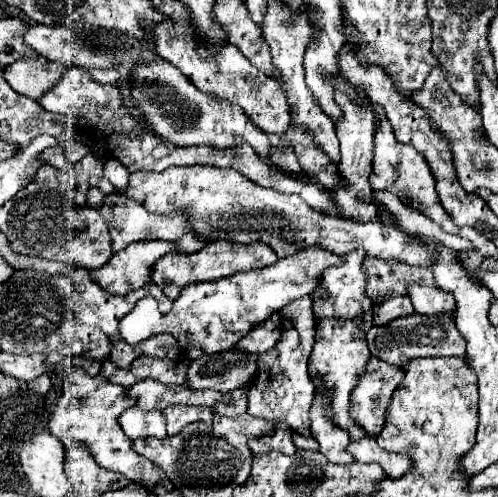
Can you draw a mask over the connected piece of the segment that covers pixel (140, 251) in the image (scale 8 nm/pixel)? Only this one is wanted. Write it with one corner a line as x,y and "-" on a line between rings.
135,242
123,252
117,252
105,266
91,270
91,278
113,295
125,295
149,284
149,268
159,256
169,254
171,244

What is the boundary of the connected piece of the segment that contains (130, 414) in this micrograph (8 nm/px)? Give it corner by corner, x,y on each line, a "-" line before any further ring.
129,408
119,416
119,424
127,434
127,438
131,440
145,436
155,436
155,438
167,436
163,412
143,412
139,408

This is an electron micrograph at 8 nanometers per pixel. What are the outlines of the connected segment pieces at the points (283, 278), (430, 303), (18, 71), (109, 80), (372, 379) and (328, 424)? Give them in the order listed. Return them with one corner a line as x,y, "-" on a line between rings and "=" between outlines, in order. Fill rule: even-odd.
311,246
295,256
277,260
259,272
237,272
235,276
215,280
215,284
187,284
179,294
179,300
173,300
171,312
165,316
157,312
157,302
151,296
145,296
121,320
121,336
127,344
139,344
157,332
167,332
179,342
179,350
187,360
231,350
247,332
251,332
251,328
255,328
255,324
261,324
291,300
311,294
321,272
339,264
339,260
339,256
=
409,284
407,296
411,298
415,312
423,314
423,316
431,316
437,312
449,312
451,314
455,310
455,300
453,300
451,292
445,292
441,288
=
43,56
35,60
21,58
5,68
5,80
15,92
37,100
45,90
49,90
53,84
59,82
63,68
67,68
67,64
59,62
47,64
=
90,70
91,78
102,84
114,85
119,78
117,72
101,72
101,70
=
371,358
367,362
365,372
359,376
357,386
351,392
351,418
365,430
367,436
377,438
377,434
381,434
381,430
385,428
385,414
387,414
387,408
391,404
393,392
401,380
403,380
403,376
399,376
397,366
391,366
387,362
377,360
377,358
=
317,378
317,394
311,404
311,434
319,442
319,450
333,464
349,464
351,456
347,456
345,448
349,444
349,434
329,420
331,412
331,396
325,392
327,386
321,378

